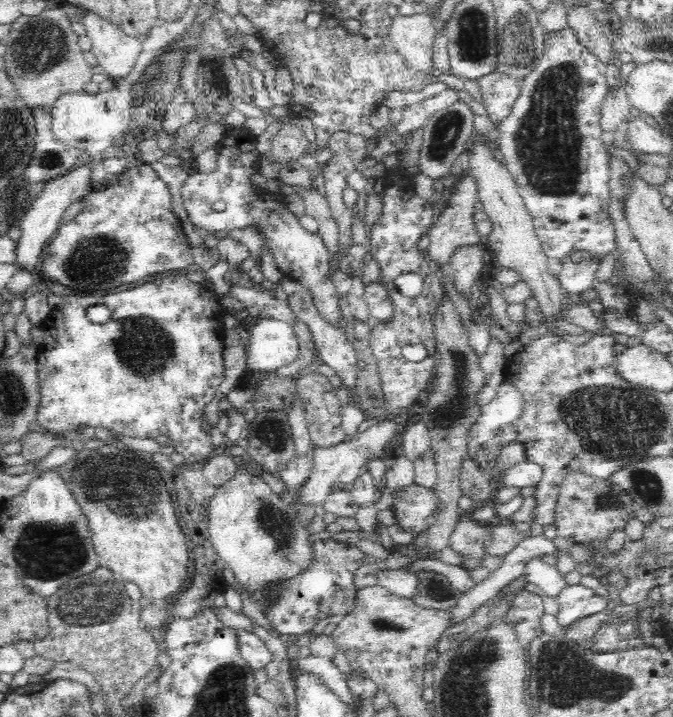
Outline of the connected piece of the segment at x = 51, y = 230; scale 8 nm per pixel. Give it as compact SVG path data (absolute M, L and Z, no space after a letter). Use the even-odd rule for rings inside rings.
M88 160L88 164L84 164L80 168L74 168L74 170L70 170L64 176L55 177L44 186L42 192L40 192L40 196L32 202L30 209L26 212L26 216L22 218L22 221L18 225L22 230L22 234L17 240L18 261L16 264L18 265L18 270L32 271L34 266L38 264L45 244L48 240L54 238L62 225L64 212L72 204L85 198L93 189L90 176L92 176L92 166L90 166L90 160Z

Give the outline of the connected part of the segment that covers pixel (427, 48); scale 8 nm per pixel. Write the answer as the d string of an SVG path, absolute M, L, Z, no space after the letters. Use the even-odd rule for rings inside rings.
M426 13L410 16L398 14L393 18L389 37L393 47L411 70L424 73L434 70L432 44L437 31L434 22L434 17Z

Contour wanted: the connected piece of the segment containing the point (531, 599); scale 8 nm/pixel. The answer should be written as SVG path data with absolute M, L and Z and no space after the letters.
M522 590L516 594L512 608L509 608L504 620L514 626L518 641L528 648L529 642L543 634L540 620L544 614L542 596Z

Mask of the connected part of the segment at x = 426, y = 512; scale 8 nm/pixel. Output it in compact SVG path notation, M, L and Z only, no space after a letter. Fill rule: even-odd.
M415 484L394 489L390 497L394 501L390 512L406 532L418 536L427 532L424 520L434 515L437 510L437 496L432 488L422 488Z

